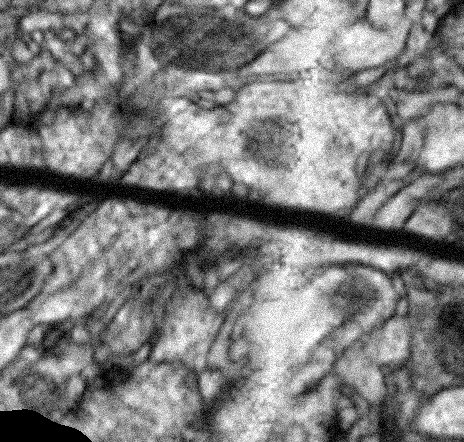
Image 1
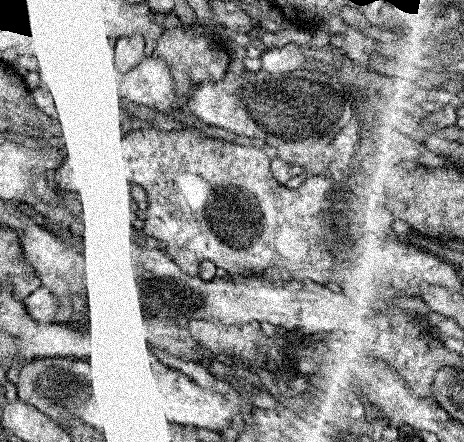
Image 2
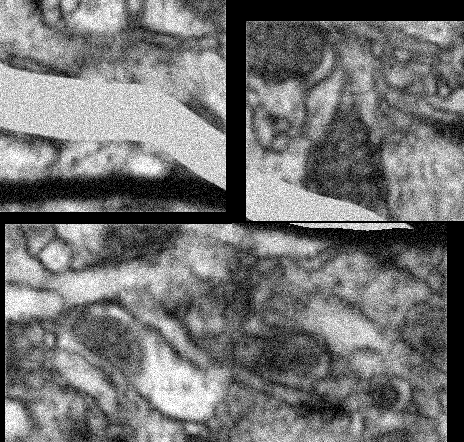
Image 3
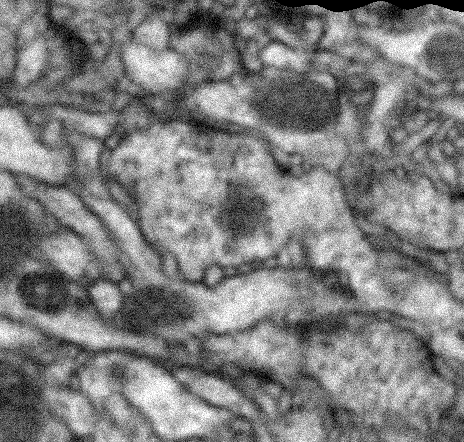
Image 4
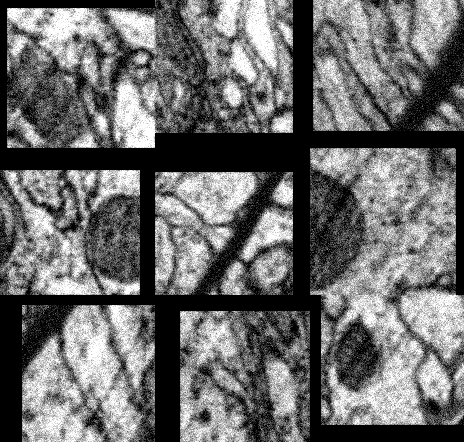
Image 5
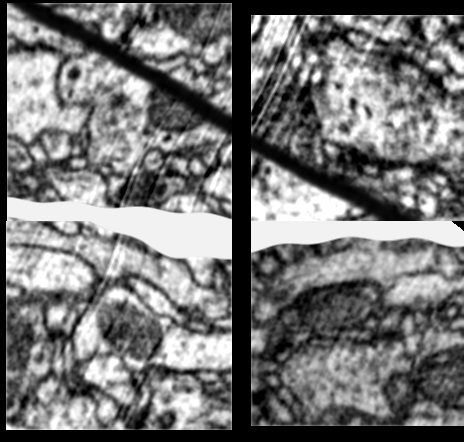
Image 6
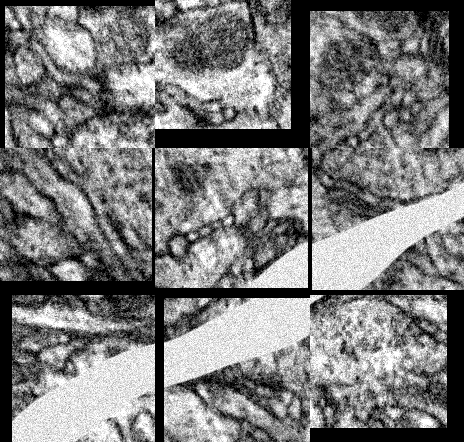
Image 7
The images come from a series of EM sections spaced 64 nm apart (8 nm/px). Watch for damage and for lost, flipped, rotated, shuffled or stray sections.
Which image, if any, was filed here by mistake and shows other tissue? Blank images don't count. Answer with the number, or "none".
5

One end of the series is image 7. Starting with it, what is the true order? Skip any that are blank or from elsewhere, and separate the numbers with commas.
7, 4, 1, 2, 3, 6

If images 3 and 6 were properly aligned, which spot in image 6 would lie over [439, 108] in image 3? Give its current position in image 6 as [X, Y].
[372, 38]

